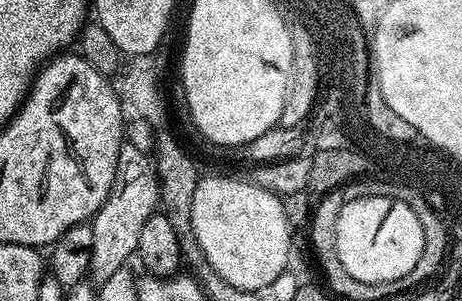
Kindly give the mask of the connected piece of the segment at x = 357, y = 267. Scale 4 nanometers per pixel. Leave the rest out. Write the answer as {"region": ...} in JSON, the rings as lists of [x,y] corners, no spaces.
{"region":[[[365,195],[363,198],[350,198],[343,204],[339,212],[337,227],[333,233],[335,253],[347,268],[351,276],[360,282],[397,282],[419,264],[421,253],[425,247],[423,227],[419,224],[419,216],[407,204],[401,202],[400,197],[388,198],[383,195]]]}

